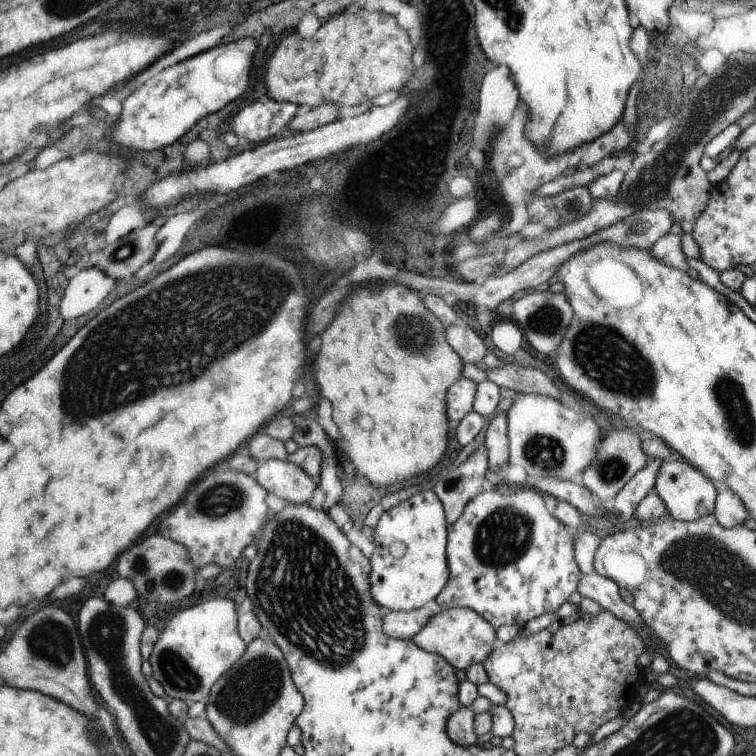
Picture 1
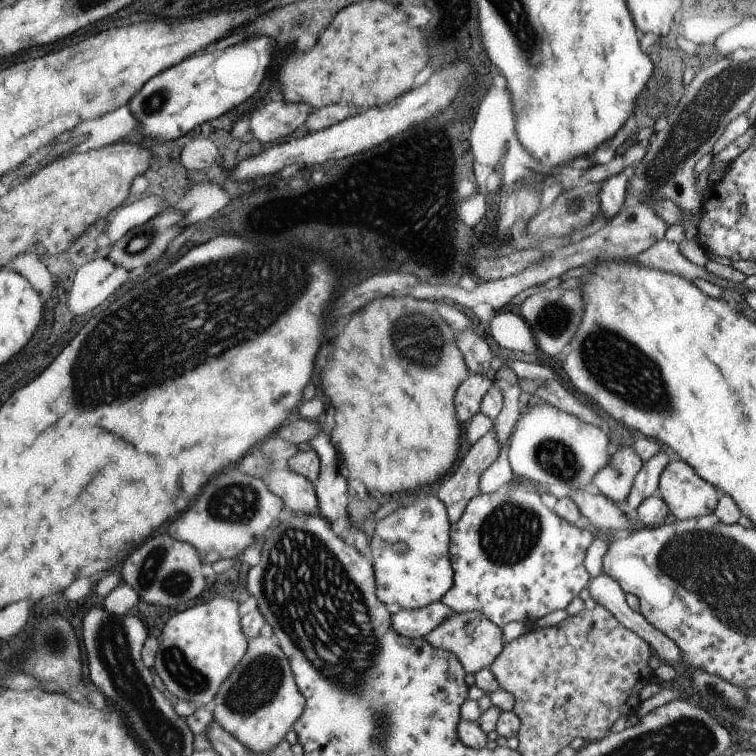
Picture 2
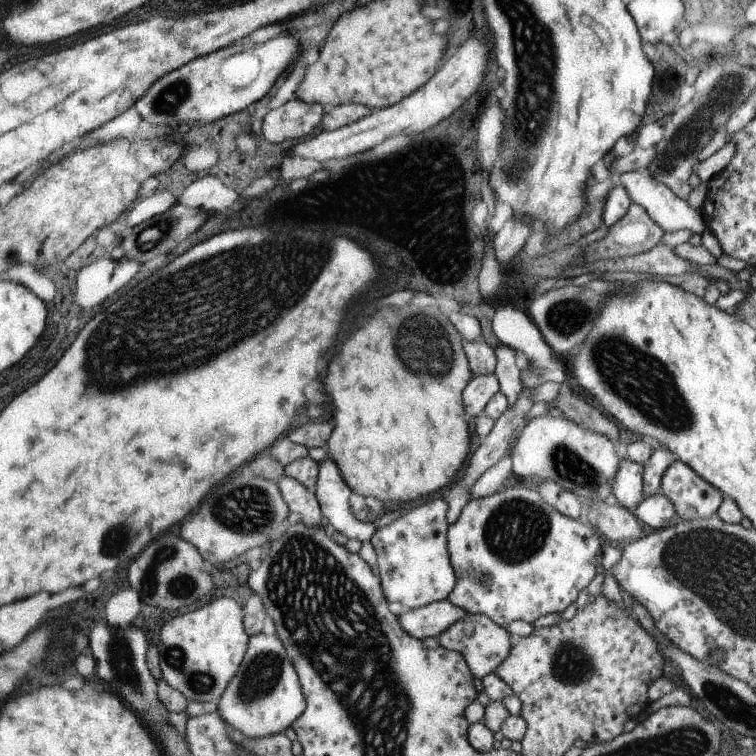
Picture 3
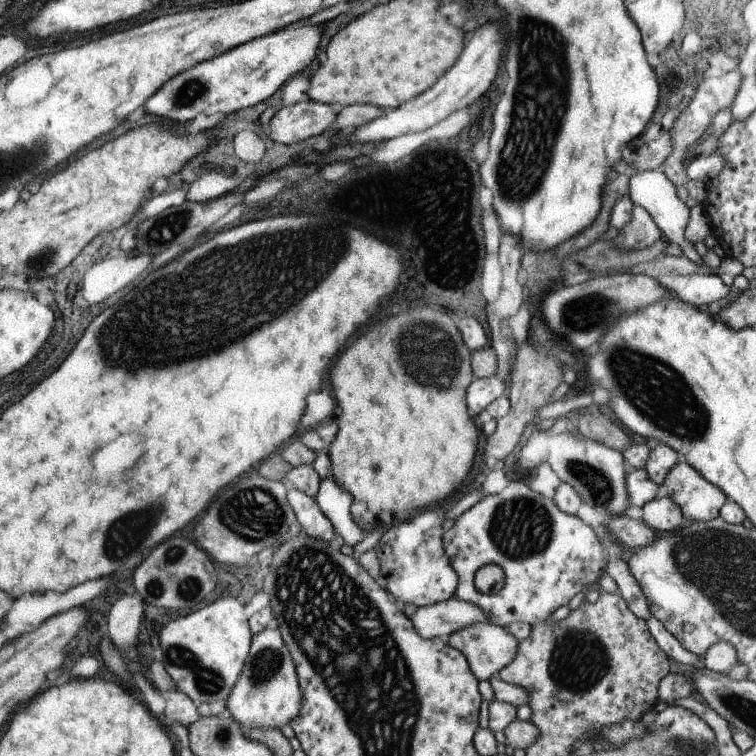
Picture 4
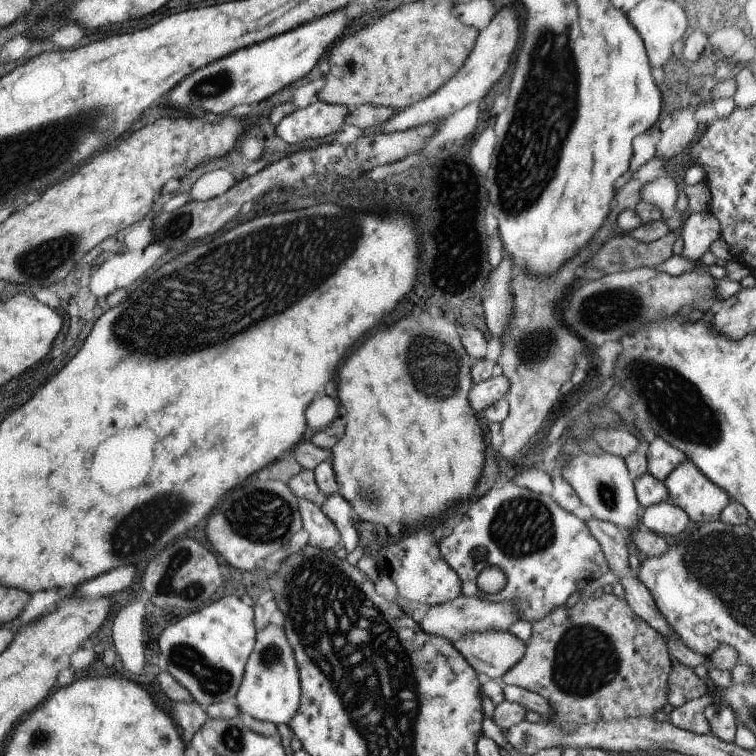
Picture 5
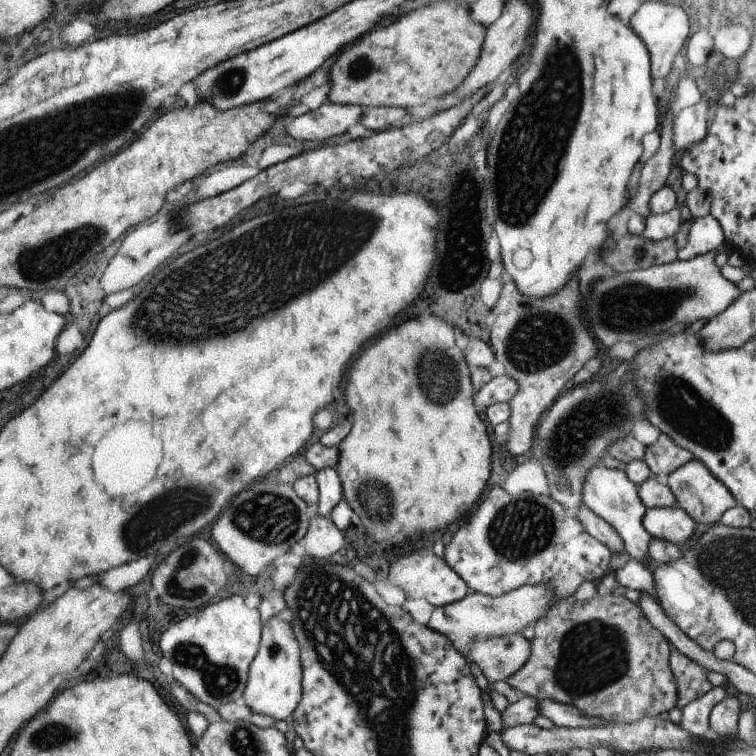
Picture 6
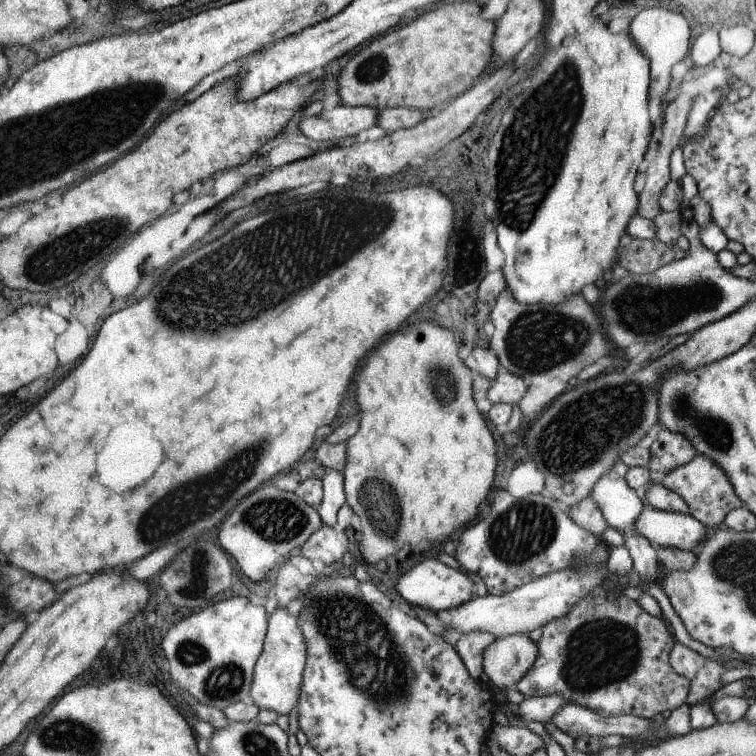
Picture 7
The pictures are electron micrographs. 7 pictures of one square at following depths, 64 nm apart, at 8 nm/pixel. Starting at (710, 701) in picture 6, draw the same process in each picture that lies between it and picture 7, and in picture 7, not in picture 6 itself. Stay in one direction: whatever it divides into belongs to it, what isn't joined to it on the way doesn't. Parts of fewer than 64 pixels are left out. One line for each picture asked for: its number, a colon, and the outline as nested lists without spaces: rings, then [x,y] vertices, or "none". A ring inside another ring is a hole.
7: [[[735,680],[727,686],[721,686],[709,698],[705,698],[701,702],[695,702],[693,706],[689,706],[689,724],[691,724],[689,732],[707,730],[707,728],[717,724],[717,718],[711,712],[711,704],[721,700],[721,698],[749,698],[751,700],[751,692],[747,690],[747,684],[743,680]]]

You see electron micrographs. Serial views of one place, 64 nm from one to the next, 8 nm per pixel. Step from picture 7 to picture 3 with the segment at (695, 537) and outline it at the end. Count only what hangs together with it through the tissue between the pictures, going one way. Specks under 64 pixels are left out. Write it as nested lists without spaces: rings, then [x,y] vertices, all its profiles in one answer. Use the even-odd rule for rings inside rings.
[[[657,494],[657,496],[649,496],[633,508],[635,510],[635,516],[641,524],[645,526],[651,526],[651,528],[665,528],[667,524],[673,524],[677,520],[677,514],[673,510],[673,502],[669,502],[669,498]]]

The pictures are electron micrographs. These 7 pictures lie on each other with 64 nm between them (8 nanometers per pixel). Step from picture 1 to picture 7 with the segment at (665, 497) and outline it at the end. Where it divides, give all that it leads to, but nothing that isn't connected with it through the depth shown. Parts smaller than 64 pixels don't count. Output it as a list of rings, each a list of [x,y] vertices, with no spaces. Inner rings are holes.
[[[695,454],[695,458],[691,462],[687,462],[687,464],[679,466],[679,468],[667,472],[665,480],[663,480],[663,486],[673,490],[685,502],[687,514],[693,516],[695,520],[699,520],[709,530],[719,528],[723,518],[733,508],[741,506],[741,502],[737,500],[737,496],[729,488],[729,482],[725,480],[723,470],[719,470],[719,466],[715,466],[715,462],[711,462],[707,456],[697,456]]]

